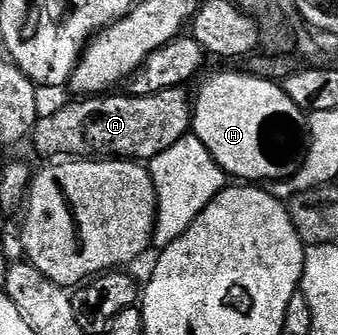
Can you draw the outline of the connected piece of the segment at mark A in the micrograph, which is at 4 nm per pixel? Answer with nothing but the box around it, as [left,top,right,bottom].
[33,87,193,162]

